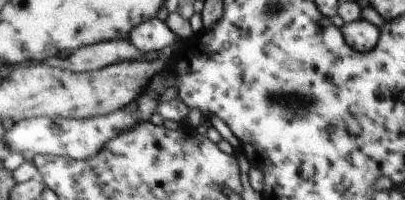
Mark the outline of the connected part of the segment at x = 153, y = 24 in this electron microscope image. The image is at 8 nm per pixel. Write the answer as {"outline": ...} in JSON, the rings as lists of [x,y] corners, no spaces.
{"outline":[[[148,19],[147,22],[141,23],[139,26],[134,27],[130,32],[128,40],[132,42],[142,54],[148,53],[148,51],[160,52],[164,48],[175,47],[174,43],[177,39],[181,39],[176,36],[160,19]]]}

